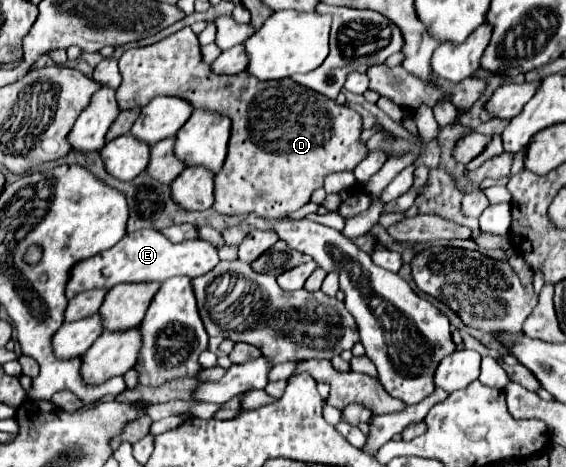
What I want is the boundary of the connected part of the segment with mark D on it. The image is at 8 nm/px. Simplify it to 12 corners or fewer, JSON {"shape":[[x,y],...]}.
{"shape":[[191,27],[119,59],[119,109],[231,119],[213,209],[287,219],[367,155],[293,79],[215,75]]}

